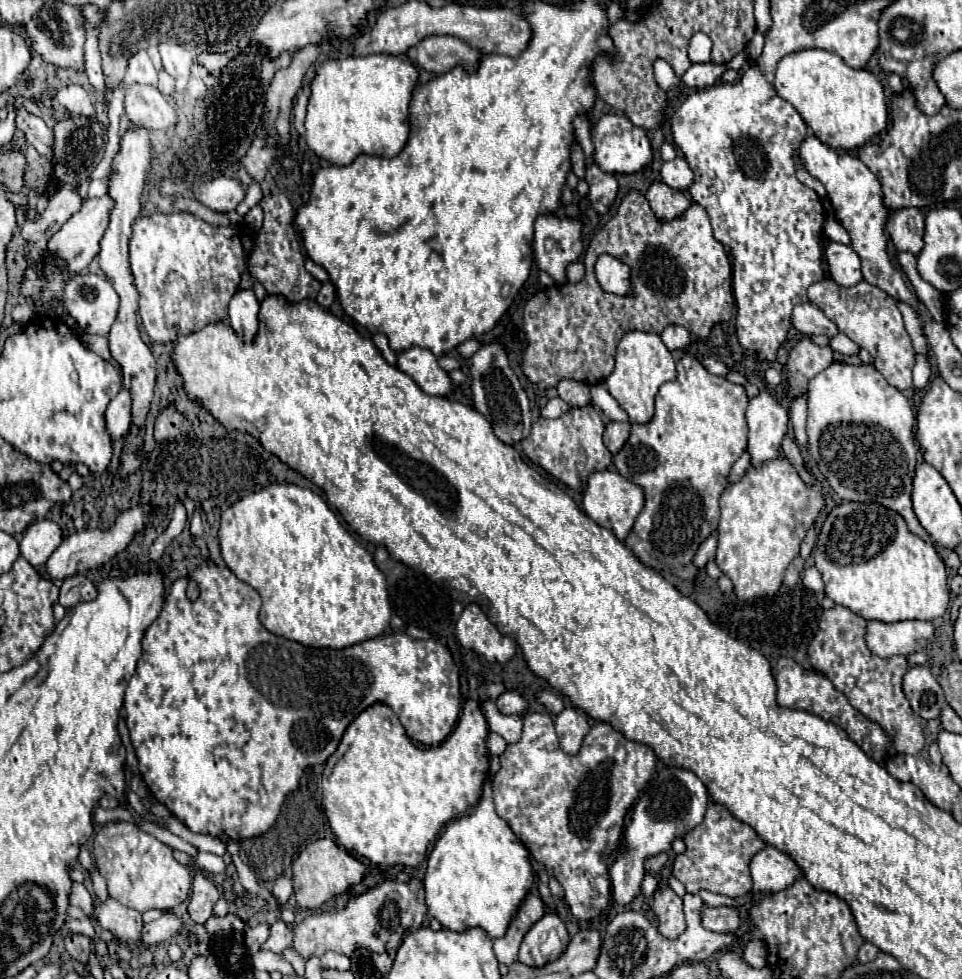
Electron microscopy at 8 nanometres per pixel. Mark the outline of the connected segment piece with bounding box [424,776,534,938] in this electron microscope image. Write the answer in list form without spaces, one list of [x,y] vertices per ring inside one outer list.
[[[488,776],[476,810],[470,816],[448,822],[434,850],[428,856],[428,868],[424,876],[428,912],[448,930],[466,932],[470,928],[482,928],[490,934],[490,938],[502,938],[514,918],[514,910],[518,910],[522,898],[526,898],[526,894],[532,890],[532,884],[534,868],[530,862],[530,854],[526,846],[518,840],[518,836],[510,830],[508,822],[496,814],[492,798],[492,778]]]

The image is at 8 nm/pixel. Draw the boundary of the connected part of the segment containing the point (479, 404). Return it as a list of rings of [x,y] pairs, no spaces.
[[[498,342],[486,344],[468,360],[468,364],[470,364],[470,372],[472,372],[474,408],[492,422],[494,434],[504,444],[516,444],[516,442],[524,440],[530,434],[530,426],[532,426],[530,402],[518,382],[518,376],[508,366],[506,346],[498,346]]]

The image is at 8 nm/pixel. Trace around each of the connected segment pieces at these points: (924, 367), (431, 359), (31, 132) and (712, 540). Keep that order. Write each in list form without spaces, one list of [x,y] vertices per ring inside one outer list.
[[[916,354],[916,364],[914,364],[914,388],[916,390],[922,390],[928,380],[930,380],[930,374],[932,374],[932,368],[930,368],[930,360],[926,354]]]
[[[410,348],[398,354],[398,368],[406,372],[426,394],[450,396],[456,386],[446,370],[438,366],[436,356],[426,348]]]
[[[26,110],[16,112],[16,128],[24,132],[28,144],[32,144],[40,156],[50,158],[50,170],[54,170],[54,132],[42,118],[28,114]]]
[[[712,534],[710,538],[706,538],[706,540],[700,544],[700,548],[698,548],[696,556],[694,556],[694,564],[696,564],[698,568],[704,568],[710,560],[714,560],[714,556],[716,556],[716,546],[718,546],[718,536]]]

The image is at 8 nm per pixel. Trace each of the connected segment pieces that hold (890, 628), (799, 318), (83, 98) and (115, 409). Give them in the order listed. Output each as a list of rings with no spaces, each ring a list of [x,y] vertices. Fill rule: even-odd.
[[[902,620],[902,622],[866,622],[866,646],[872,654],[880,658],[890,658],[894,654],[908,656],[928,644],[934,634],[932,622]]]
[[[798,304],[792,314],[792,328],[800,334],[814,336],[814,334],[826,334],[832,338],[838,328],[814,306],[814,304]]]
[[[64,86],[64,88],[60,88],[56,92],[56,100],[72,114],[82,114],[82,116],[92,116],[94,114],[90,96],[82,86]]]
[[[126,388],[118,392],[118,396],[106,408],[106,426],[112,440],[122,438],[132,424],[132,398]]]

